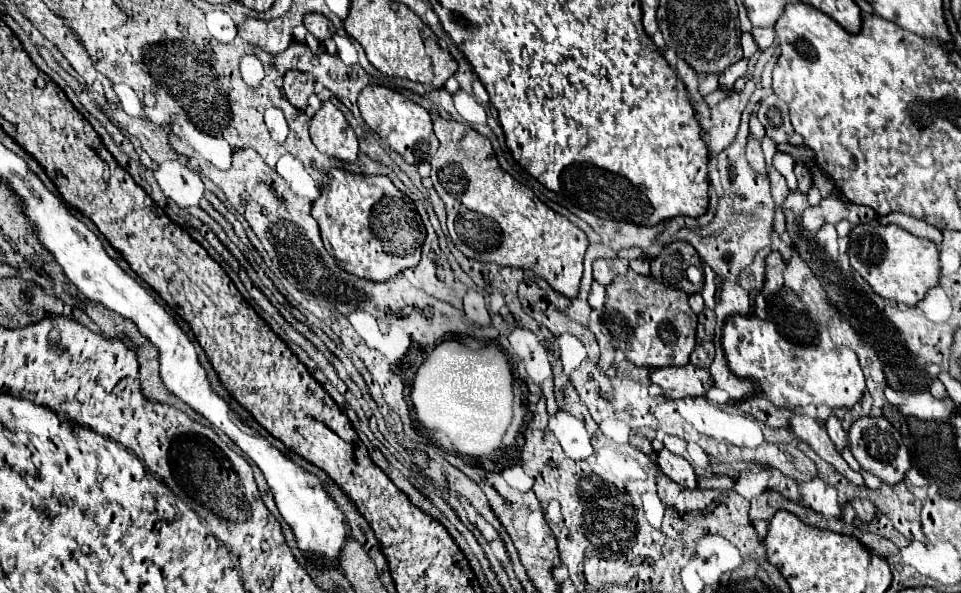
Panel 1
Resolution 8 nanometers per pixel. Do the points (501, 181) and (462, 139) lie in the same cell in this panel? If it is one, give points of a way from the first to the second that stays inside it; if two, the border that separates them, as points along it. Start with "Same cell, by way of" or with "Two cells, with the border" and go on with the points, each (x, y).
Same cell, by way of (474, 168)

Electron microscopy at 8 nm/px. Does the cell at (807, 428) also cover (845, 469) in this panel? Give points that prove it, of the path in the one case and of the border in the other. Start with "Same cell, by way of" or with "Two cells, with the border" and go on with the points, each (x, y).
Same cell, by way of (823, 450)

